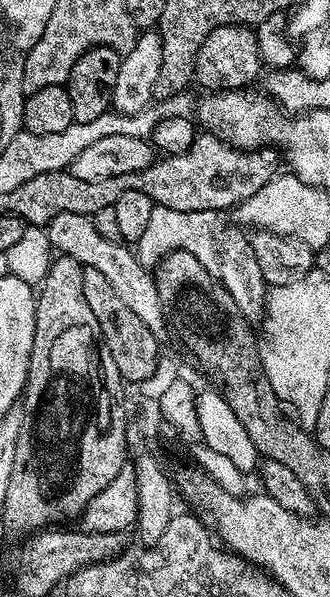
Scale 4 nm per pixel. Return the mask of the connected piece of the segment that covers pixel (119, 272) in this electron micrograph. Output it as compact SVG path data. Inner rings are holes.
M62 213L52 219L45 230L51 240L52 250L58 251L64 257L77 259L83 266L93 267L93 271L101 271L101 275L105 275L113 283L118 297L145 323L149 331L156 335L162 334L162 329L167 325L167 317L163 314L164 294L159 292L152 270L140 263L138 256L132 250L131 253L127 250L130 248L126 244L109 242L97 232L92 218L85 215Z

